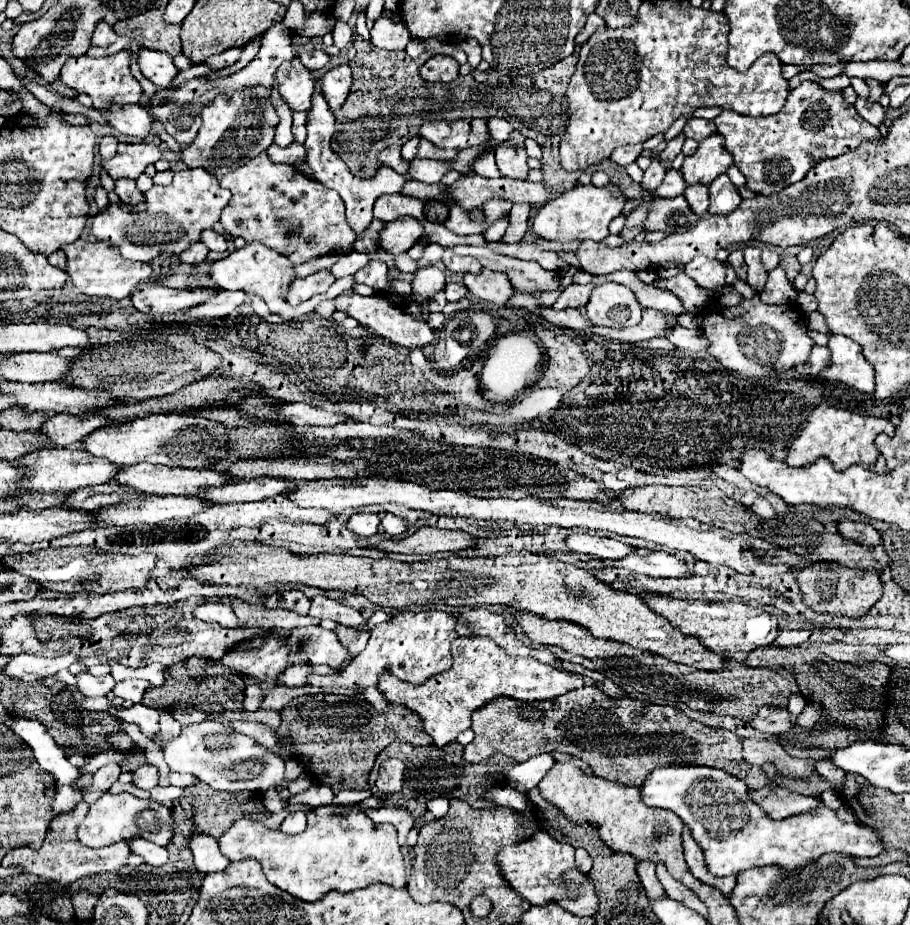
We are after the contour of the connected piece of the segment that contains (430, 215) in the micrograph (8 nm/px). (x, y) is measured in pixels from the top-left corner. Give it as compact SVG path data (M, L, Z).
M427 200L425 202L425 218L429 222L435 222L435 224L443 224L449 216L449 206L443 204L443 202L437 202L437 200Z

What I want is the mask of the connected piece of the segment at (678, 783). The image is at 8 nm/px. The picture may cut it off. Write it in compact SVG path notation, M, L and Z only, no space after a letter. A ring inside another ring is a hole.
M669 764L663 768L655 768L641 786L641 798L643 804L647 806L675 812L691 828L695 842L703 848L707 870L713 876L739 874L741 870L749 870L755 866L779 866L791 872L817 862L823 854L829 852L839 852L847 856L877 856L879 852L885 850L879 832L859 822L839 820L835 816L835 810L825 804L819 804L817 810L805 812L801 816L791 816L779 822L769 820L767 816L763 816L763 812L759 812L759 808L755 808L755 804L751 804L751 800L747 800L747 786L743 784L743 780L735 780L735 776L709 766Z

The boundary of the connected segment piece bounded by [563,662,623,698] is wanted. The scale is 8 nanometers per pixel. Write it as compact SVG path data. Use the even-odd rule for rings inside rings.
M563 664L567 670L571 670L571 672L577 672L577 674L583 674L583 676L587 676L587 678L591 678L599 688L601 688L601 692L605 692L607 696L611 696L611 698L619 698L619 696L623 696L621 694L621 688L617 686L617 684L613 684L609 678L605 678L603 674L599 674L599 672L593 672L593 670L587 670L587 668L583 668L583 666L579 666L579 664Z

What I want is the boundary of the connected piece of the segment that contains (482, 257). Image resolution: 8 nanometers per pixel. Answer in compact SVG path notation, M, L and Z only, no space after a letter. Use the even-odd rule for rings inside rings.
M455 246L453 252L479 260L483 268L507 274L515 290L561 290L561 274L543 270L537 262L525 262L511 256L503 256L481 246Z

